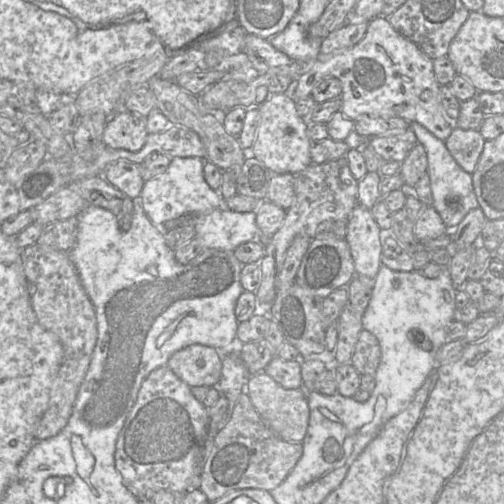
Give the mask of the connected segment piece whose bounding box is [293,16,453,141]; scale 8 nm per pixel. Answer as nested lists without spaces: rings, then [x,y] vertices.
[[[378,16],[370,20],[364,38],[354,47],[318,55],[313,63],[303,65],[293,99],[312,96],[315,86],[327,77],[341,81],[341,112],[353,121],[364,114],[381,118],[399,117],[420,123],[442,141],[446,141],[453,130],[444,115],[441,85],[435,77],[433,59],[396,31],[389,17]]]

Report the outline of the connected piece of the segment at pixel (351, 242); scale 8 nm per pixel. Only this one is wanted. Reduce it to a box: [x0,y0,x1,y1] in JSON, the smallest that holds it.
[346,204,381,279]

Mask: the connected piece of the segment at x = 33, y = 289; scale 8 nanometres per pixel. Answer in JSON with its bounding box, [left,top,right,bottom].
[21,242,97,441]

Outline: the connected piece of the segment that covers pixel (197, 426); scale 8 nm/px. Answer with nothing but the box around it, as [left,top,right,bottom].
[115,366,208,500]

